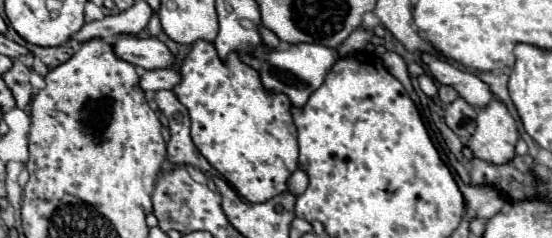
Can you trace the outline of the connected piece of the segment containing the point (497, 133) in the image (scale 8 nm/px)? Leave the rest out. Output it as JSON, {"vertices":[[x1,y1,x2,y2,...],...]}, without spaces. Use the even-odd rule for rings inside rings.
{"vertices":[[492,99,478,111,476,133,466,141,466,147,474,157,500,165,514,157,516,141,518,131,514,119,502,101]]}

